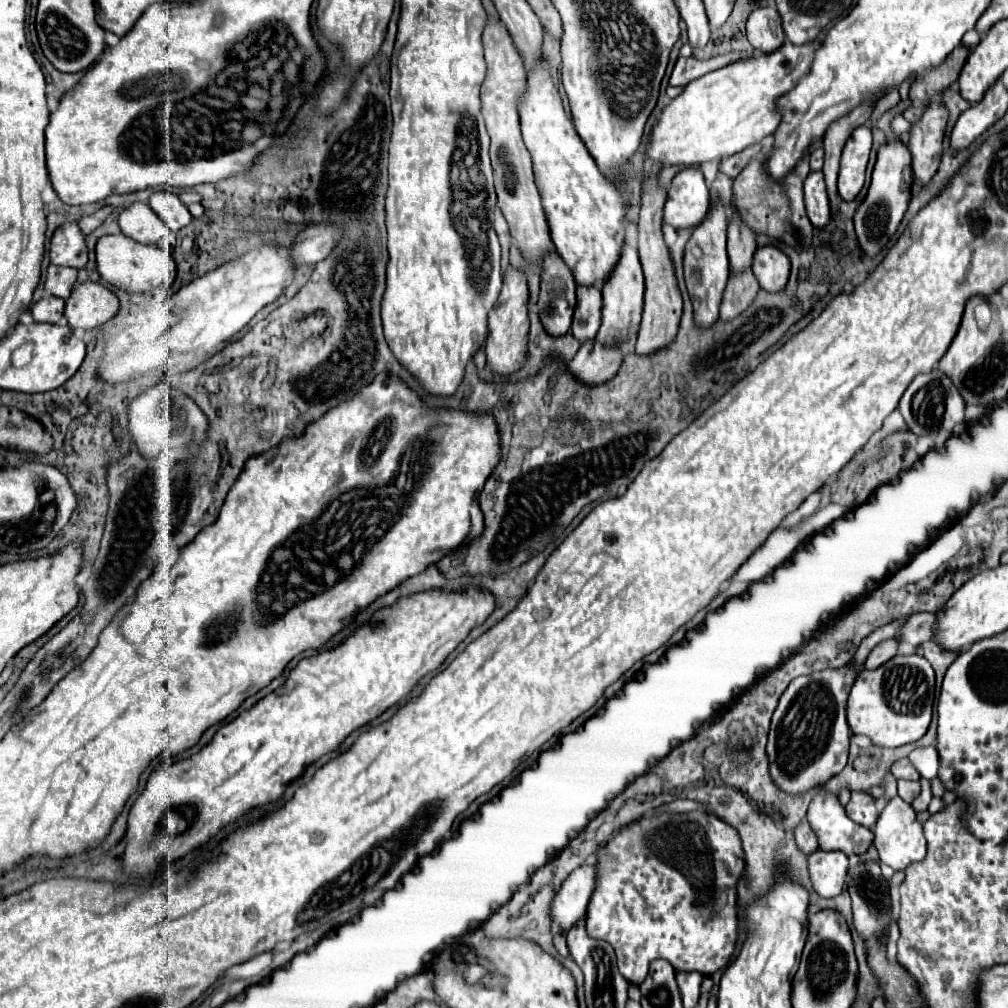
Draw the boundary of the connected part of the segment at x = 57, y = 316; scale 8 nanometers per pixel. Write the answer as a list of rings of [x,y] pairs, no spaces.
[[[46,294],[42,300],[38,300],[36,304],[32,304],[30,312],[32,312],[32,316],[34,316],[36,322],[58,324],[62,320],[62,314],[64,314],[64,300]]]

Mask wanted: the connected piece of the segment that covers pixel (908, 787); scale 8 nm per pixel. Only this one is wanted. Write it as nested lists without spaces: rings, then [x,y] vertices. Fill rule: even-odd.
[[[898,780],[898,796],[900,796],[904,802],[910,804],[918,794],[920,794],[920,782]]]

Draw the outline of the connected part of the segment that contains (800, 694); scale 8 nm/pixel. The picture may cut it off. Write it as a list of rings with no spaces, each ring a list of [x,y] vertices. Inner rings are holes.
[[[846,664],[842,668],[828,668],[820,672],[812,672],[808,676],[794,678],[784,694],[780,696],[778,708],[772,716],[772,726],[768,734],[768,758],[770,758],[770,774],[772,782],[788,792],[804,792],[814,786],[824,784],[824,780],[838,774],[848,760],[848,742],[850,742],[850,728],[846,722],[846,698],[856,680],[858,672]]]

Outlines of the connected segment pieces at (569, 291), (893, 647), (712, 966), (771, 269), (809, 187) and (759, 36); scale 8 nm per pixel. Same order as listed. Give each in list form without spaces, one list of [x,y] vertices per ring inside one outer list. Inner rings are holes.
[[[550,250],[544,256],[538,300],[538,312],[548,334],[562,336],[570,330],[574,306],[576,306],[574,276],[560,258],[560,254],[556,250]]]
[[[890,638],[890,640],[880,642],[880,644],[870,652],[868,660],[864,662],[864,668],[874,670],[874,668],[878,668],[880,664],[888,662],[892,656],[898,654],[898,646],[900,646],[900,638]]]
[[[708,812],[662,814],[662,816],[656,816],[656,818],[640,818],[638,822],[622,828],[610,840],[610,844],[606,846],[606,852],[602,856],[598,856],[598,864],[600,864],[598,888],[594,890],[592,900],[588,904],[586,930],[588,930],[588,936],[612,944],[612,948],[618,956],[618,968],[620,968],[622,976],[628,982],[632,982],[632,984],[644,982],[644,978],[648,974],[648,966],[656,958],[664,958],[664,960],[672,962],[672,966],[676,970],[696,970],[704,976],[714,974],[716,970],[724,968],[730,962],[730,956],[734,952],[736,938],[738,938],[738,912],[736,912],[736,896],[734,894],[736,894],[736,882],[740,880],[740,876],[744,872],[744,852],[742,852],[742,846],[740,846],[740,838],[738,838],[738,834],[732,826],[728,826],[726,822],[722,822],[720,818],[716,818],[714,814],[708,814]]]
[[[758,246],[754,254],[752,272],[756,274],[760,286],[768,292],[778,292],[786,286],[790,276],[790,260],[776,246]]]
[[[810,172],[804,180],[804,204],[808,218],[814,226],[820,228],[830,220],[830,202],[822,172]]]
[[[774,6],[756,8],[746,22],[748,42],[760,52],[772,52],[780,44],[784,44],[784,32],[780,14]]]

